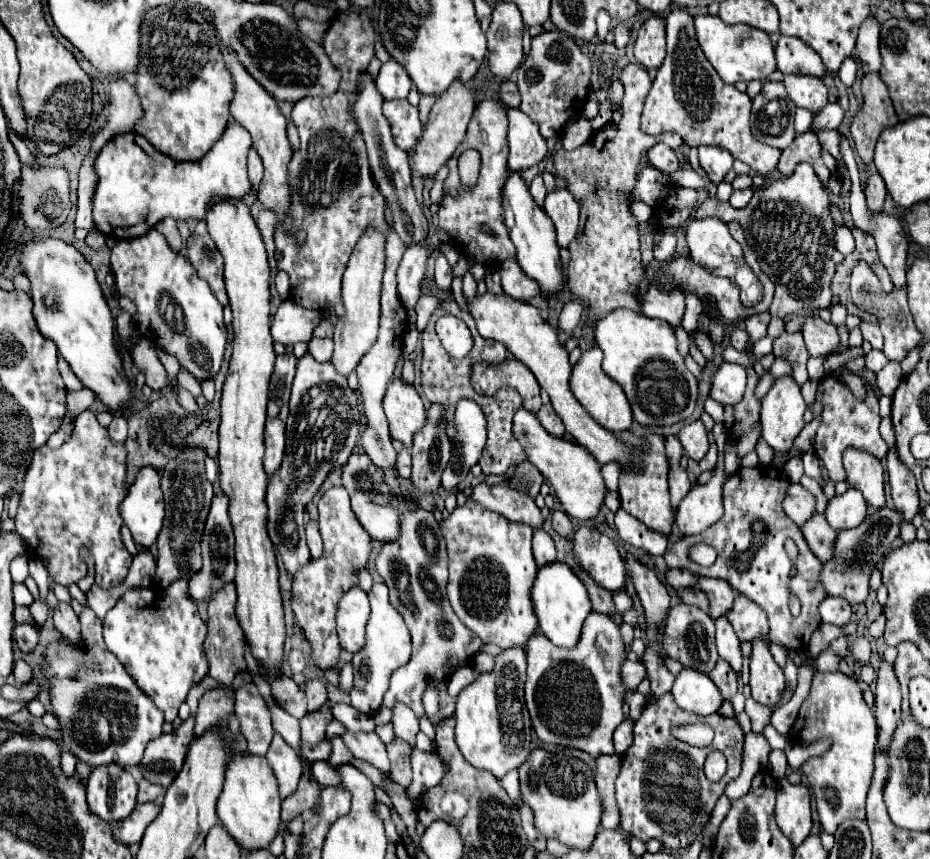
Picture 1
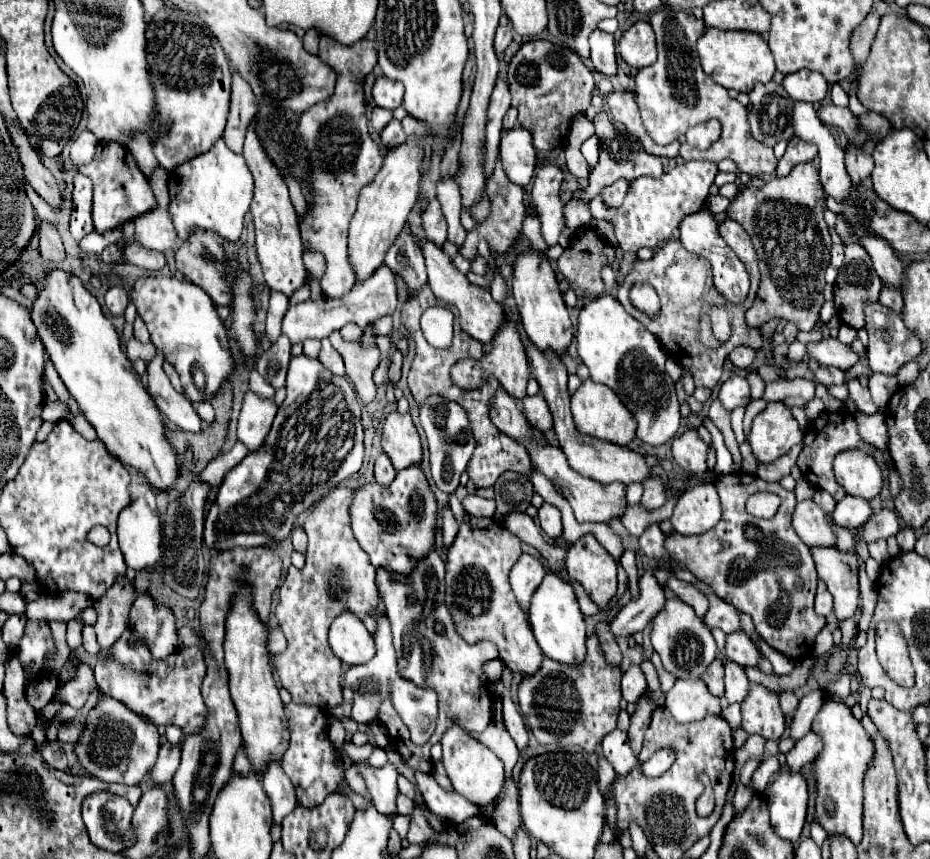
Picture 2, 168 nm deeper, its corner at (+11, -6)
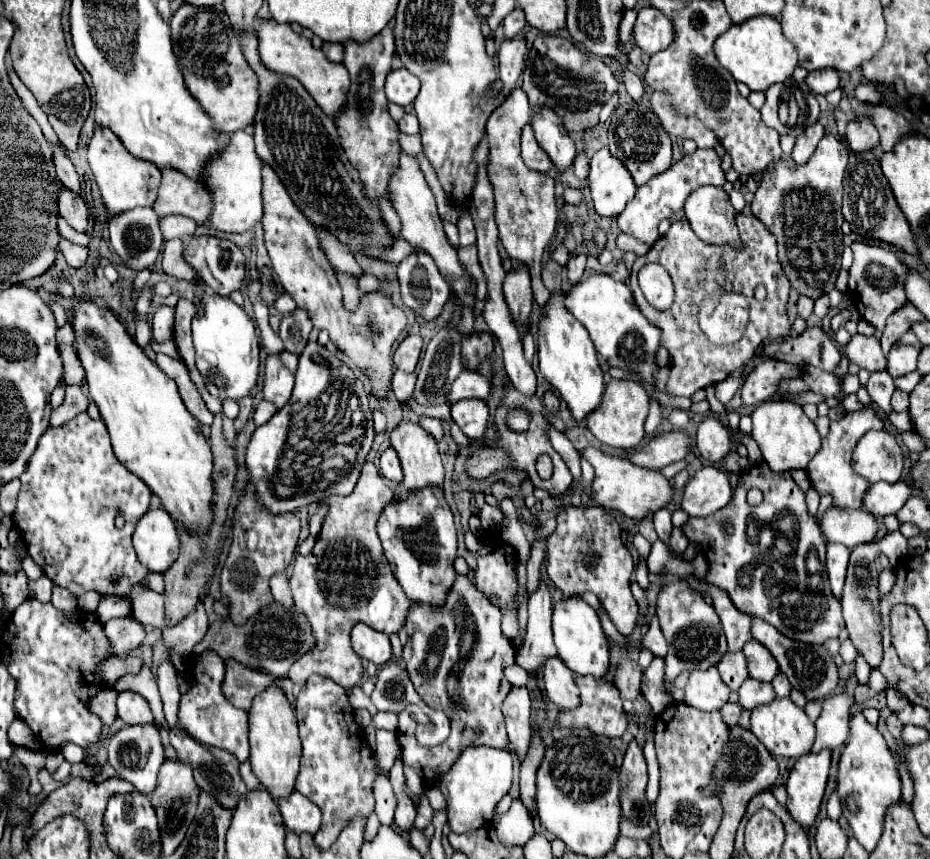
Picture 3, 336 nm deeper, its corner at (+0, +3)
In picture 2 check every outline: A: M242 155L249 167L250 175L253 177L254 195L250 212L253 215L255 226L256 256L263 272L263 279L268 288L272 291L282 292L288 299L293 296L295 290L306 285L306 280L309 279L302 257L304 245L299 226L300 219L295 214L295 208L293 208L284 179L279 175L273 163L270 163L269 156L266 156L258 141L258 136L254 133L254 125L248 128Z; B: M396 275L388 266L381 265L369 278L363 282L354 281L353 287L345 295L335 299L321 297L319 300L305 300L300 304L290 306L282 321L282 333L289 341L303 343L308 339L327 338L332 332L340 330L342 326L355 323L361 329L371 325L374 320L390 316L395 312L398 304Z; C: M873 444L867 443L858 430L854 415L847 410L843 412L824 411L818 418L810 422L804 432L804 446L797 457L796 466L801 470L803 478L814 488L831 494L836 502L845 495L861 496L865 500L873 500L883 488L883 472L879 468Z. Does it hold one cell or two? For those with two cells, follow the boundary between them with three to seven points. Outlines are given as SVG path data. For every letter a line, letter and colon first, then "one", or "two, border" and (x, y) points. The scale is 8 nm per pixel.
A: one
B: one
C: two, border (874, 454), (858, 447), (849, 448), (844, 449), (832, 461), (833, 475), (847, 494)

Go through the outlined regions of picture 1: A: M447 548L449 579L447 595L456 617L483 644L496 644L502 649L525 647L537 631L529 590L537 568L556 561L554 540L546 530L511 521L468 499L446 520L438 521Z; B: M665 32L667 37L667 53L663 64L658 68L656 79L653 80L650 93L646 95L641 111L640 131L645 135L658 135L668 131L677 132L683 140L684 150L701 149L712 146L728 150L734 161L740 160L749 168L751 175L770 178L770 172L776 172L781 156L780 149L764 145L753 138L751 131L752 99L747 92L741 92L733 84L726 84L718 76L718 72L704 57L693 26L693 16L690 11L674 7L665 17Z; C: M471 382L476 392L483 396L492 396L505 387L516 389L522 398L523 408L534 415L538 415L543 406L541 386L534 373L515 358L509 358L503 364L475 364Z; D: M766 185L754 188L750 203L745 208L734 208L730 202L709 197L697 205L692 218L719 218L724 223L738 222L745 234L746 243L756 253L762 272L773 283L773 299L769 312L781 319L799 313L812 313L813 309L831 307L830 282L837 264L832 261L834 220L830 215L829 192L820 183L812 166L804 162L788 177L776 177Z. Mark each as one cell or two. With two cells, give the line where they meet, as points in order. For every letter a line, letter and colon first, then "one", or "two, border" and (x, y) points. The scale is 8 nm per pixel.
A: two, border (533, 529), (530, 542), (531, 550), (535, 563), (538, 566)
B: one
C: one
D: one

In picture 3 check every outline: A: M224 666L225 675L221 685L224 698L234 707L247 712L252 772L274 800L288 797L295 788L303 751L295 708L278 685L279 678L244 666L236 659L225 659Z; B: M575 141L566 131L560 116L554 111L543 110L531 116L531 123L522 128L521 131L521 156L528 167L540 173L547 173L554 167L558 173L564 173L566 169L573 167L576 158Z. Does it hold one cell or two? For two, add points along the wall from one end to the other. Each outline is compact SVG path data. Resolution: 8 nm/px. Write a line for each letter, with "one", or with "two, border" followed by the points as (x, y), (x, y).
A: two, border (269, 675), (270, 682), (251, 701), (247, 712)
B: two, border (531, 123), (535, 141), (553, 166)

